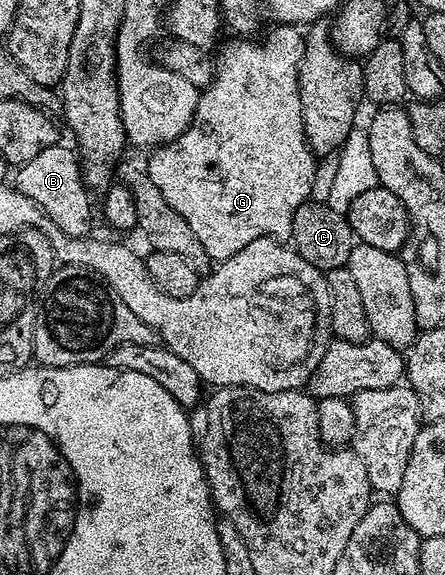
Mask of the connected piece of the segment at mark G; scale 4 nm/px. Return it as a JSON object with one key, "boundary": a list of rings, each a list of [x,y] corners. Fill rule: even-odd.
{"boundary":[[[282,24],[273,29],[273,32],[261,44],[252,44],[256,42],[248,38],[232,38],[224,49],[223,47],[219,49],[220,57],[217,55],[214,60],[216,76],[212,79],[211,86],[200,92],[200,101],[194,110],[192,125],[178,139],[171,140],[170,143],[155,149],[147,157],[148,175],[161,190],[166,202],[190,224],[190,229],[194,230],[195,237],[202,242],[212,262],[219,262],[238,254],[238,250],[242,250],[242,246],[250,246],[254,238],[271,236],[273,240],[287,241],[292,235],[294,210],[298,210],[298,206],[302,206],[304,201],[313,195],[312,187],[316,184],[318,157],[308,145],[308,139],[304,133],[302,102],[300,101],[300,63],[304,53],[305,33],[299,27],[290,24]]]}

